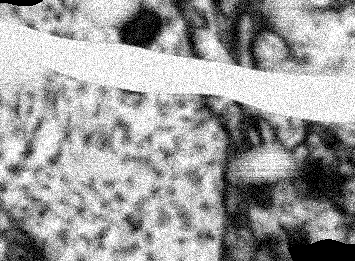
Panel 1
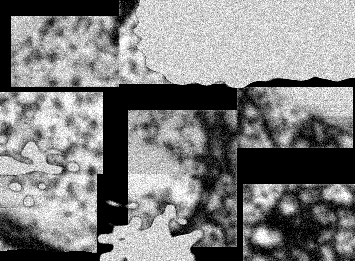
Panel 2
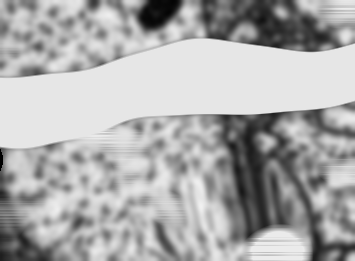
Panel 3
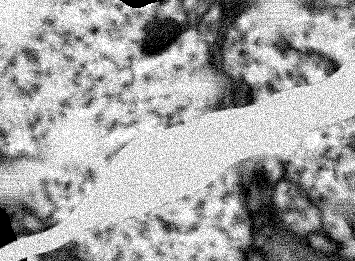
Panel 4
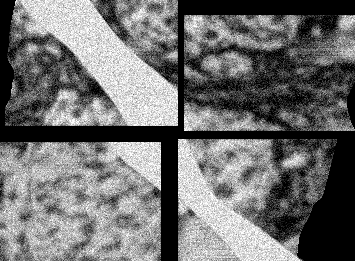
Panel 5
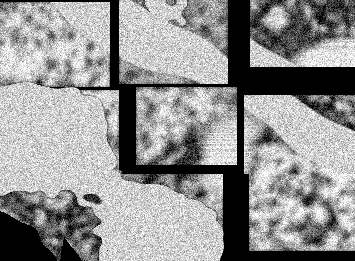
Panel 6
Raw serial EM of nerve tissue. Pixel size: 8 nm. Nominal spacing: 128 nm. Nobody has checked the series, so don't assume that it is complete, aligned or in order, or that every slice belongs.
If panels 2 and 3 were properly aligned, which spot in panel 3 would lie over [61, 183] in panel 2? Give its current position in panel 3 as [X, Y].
[132, 240]

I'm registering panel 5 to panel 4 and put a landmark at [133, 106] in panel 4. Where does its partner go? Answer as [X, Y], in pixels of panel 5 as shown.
[61, 200]

